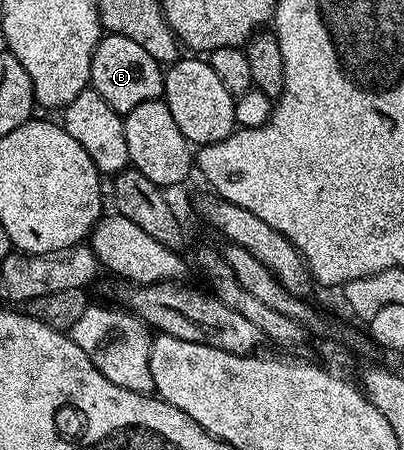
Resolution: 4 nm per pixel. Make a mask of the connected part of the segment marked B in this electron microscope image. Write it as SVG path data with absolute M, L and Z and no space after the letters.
M107 33L100 38L93 53L90 86L101 93L105 101L109 101L111 108L126 113L137 109L137 105L145 101L153 101L162 96L164 74L164 68L153 57L149 57L149 53L145 53L145 49L137 45L137 41Z

